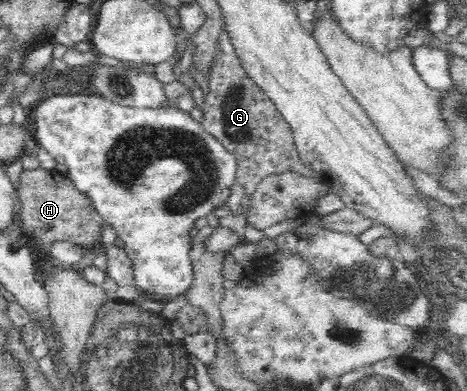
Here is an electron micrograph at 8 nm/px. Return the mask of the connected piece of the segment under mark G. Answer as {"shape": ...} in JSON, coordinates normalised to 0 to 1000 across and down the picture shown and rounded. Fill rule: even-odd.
{"shape":[[[482,61],[465,95],[463,128],[445,174],[448,235],[437,243],[428,317],[507,402],[505,460],[486,527],[499,545],[527,545],[550,473],[578,445],[627,437],[675,453],[677,440],[645,414],[621,320],[589,263],[527,187]]]}

